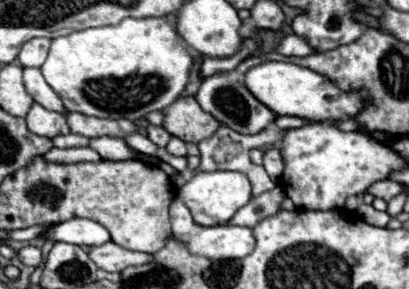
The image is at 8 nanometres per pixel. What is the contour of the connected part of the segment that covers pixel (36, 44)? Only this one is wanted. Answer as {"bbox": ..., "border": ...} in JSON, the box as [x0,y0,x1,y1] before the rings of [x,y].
{"bbox":[17,38,51,68],"border":[[[33,38],[33,40],[27,40],[21,46],[21,52],[17,56],[17,62],[21,66],[35,66],[35,68],[39,68],[45,62],[45,56],[49,52],[49,44],[51,44],[49,38]]]}

